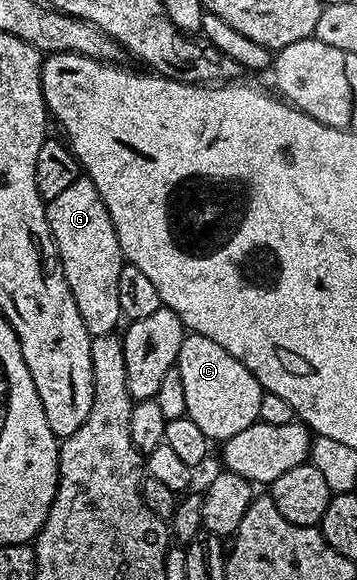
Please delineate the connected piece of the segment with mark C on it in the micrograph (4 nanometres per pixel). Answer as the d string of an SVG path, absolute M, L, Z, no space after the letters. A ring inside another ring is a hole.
M185 334L174 369L182 377L186 392L186 415L206 433L209 441L234 437L234 433L242 433L242 429L259 420L258 405L262 405L264 396L260 383L238 357L230 357L230 353L226 353L222 345L214 345L210 337Z

